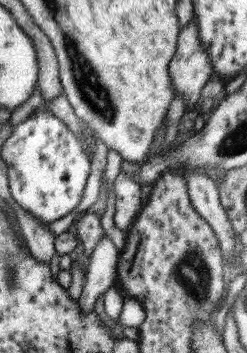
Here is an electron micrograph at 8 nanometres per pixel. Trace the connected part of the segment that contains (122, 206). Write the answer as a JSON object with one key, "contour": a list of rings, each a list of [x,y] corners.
{"contour":[[[120,171],[112,182],[115,193],[113,224],[125,231],[141,208],[142,187]]]}

